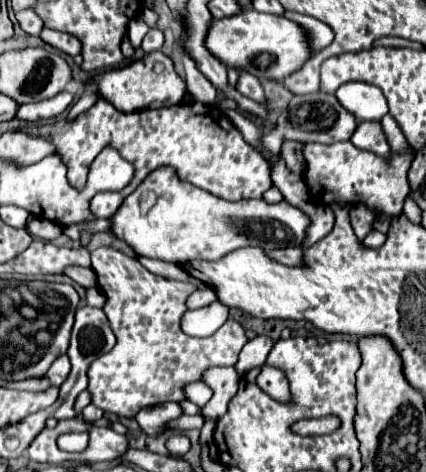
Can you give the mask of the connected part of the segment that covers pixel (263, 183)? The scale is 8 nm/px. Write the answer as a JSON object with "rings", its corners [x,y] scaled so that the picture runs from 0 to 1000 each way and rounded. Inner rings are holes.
{"rings":[[[239,208],[178,254],[127,258],[94,271],[47,271],[70,284],[94,284],[131,305],[131,322],[146,331],[160,356],[164,394],[192,403],[202,394],[202,373],[216,339],[239,322],[254,305],[277,318],[286,335],[315,347],[315,377],[305,381],[305,403],[282,407],[230,407],[211,424],[211,449],[225,462],[254,462],[272,449],[282,428],[319,403],[319,394],[371,352],[404,347],[423,377],[488,403],[502,415],[531,424],[568,424],[568,419],[610,419],[634,394],[629,386],[629,347],[610,322],[601,322],[559,280],[559,271],[540,258],[531,242],[512,225],[488,225],[469,216],[427,216],[413,225],[366,229],[366,233],[329,233],[310,242],[277,237],[258,216]]]}

